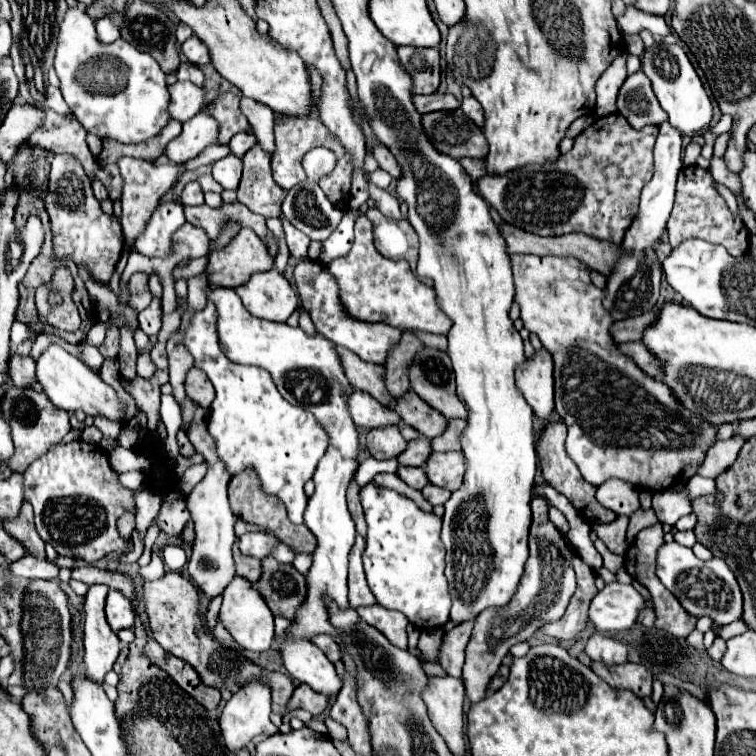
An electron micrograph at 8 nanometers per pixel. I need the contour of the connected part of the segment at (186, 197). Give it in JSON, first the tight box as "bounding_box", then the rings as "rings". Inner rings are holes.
{"bounding_box":[182,182,204,206],"rings":[[[188,182],[182,192],[182,204],[184,206],[200,206],[204,204],[204,192],[198,182]]]}

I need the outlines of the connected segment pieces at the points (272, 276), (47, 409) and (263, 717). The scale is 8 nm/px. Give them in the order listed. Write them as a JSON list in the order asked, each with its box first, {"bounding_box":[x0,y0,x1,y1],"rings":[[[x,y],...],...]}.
[{"bounding_box":[234,268,298,322],"rings":[[[276,268],[254,274],[246,284],[234,288],[244,308],[262,320],[286,322],[298,308],[298,296],[290,282]]]},{"bounding_box":[2,388,70,472],"rings":[[[10,388],[2,400],[2,416],[12,428],[14,438],[14,456],[10,458],[10,468],[14,472],[24,472],[30,462],[40,458],[44,452],[48,452],[54,444],[62,442],[62,438],[70,432],[70,418],[66,410],[56,408],[46,394],[38,394],[32,388]]]},{"bounding_box":[220,682,278,750],"rings":[[[252,682],[248,686],[244,686],[242,690],[238,690],[236,694],[232,694],[232,700],[226,702],[222,716],[220,716],[220,726],[222,726],[222,738],[228,746],[228,750],[242,750],[246,748],[246,744],[258,736],[258,734],[276,734],[278,728],[270,722],[270,690],[266,686],[266,682]]]}]

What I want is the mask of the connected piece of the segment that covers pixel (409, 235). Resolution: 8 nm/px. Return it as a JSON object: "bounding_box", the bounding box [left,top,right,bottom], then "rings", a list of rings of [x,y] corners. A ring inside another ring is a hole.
{"bounding_box":[366,208,418,270],"rings":[[[369,208],[366,217],[373,224],[376,249],[389,259],[408,260],[414,270],[418,262],[418,234],[410,226],[410,222],[406,218],[387,218],[377,208]]]}

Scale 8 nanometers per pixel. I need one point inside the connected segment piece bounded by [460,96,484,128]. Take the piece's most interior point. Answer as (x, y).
(473, 110)

